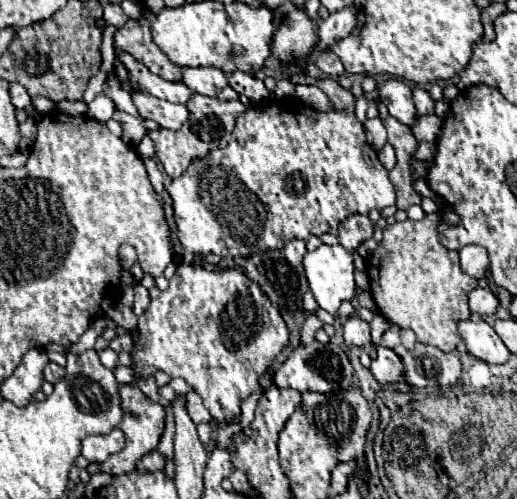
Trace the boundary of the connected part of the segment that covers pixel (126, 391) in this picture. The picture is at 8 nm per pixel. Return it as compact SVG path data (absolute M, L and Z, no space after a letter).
M134 384L120 386L120 406L124 406L124 418L118 424L118 428L126 436L126 446L124 446L124 450L120 450L118 454L112 454L108 460L104 460L100 464L100 472L110 474L110 476L130 474L136 468L136 464L140 462L142 456L156 450L160 436L164 432L164 416L166 416L164 408L158 402L152 402L148 396L144 396L138 386L134 386Z

